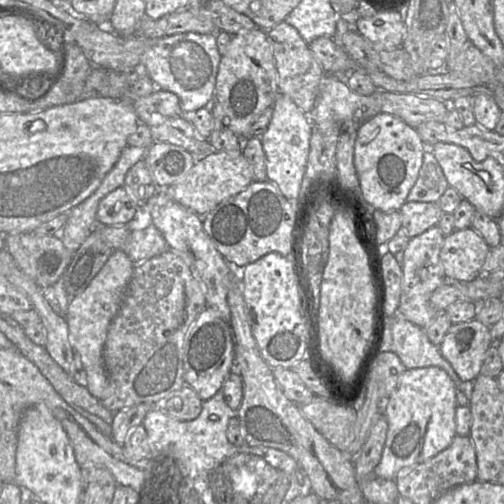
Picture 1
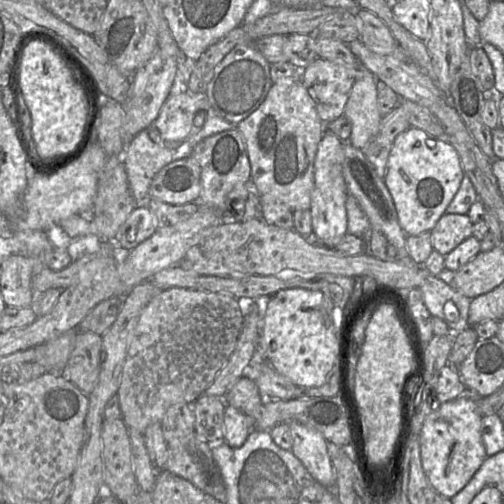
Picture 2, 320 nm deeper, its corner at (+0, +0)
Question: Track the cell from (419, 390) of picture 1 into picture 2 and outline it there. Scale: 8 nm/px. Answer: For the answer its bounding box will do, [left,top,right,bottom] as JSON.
[420,395,487,498]

